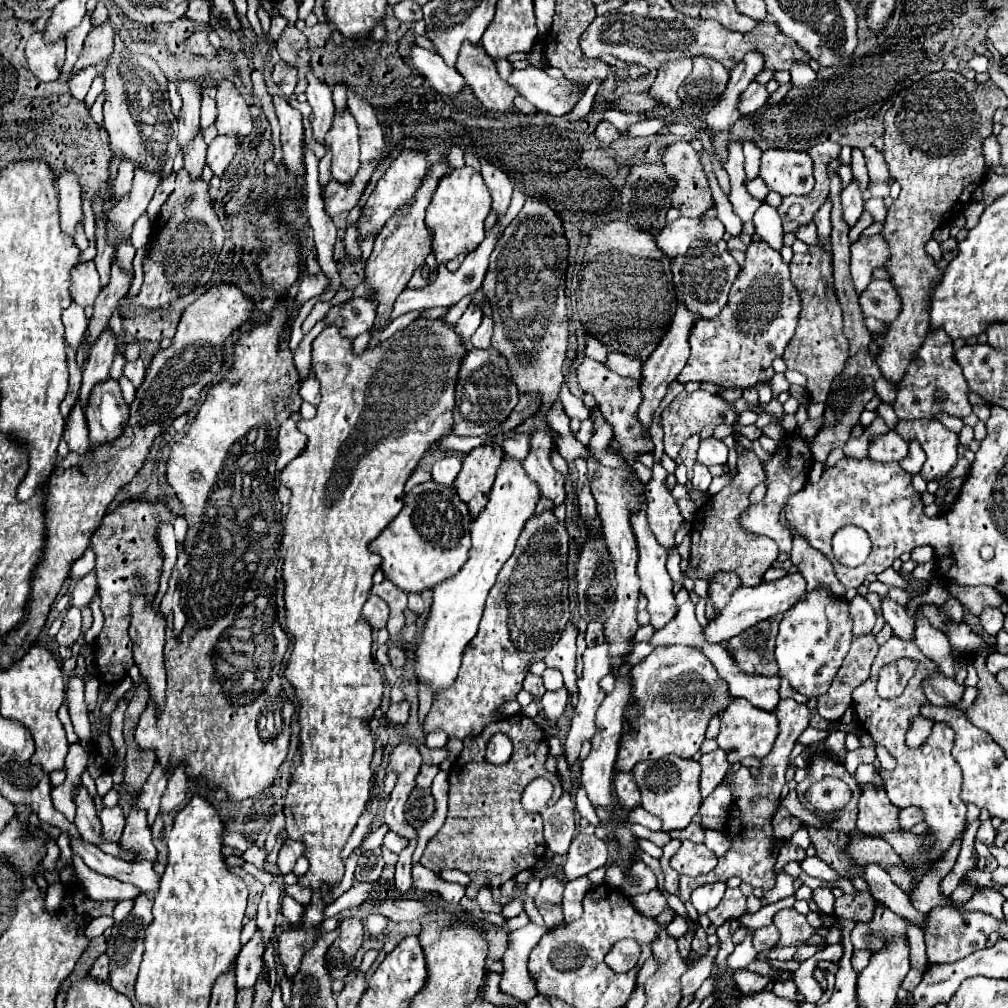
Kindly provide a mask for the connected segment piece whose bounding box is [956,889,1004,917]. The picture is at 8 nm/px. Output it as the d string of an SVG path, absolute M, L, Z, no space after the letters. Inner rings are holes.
M976 889L974 897L964 903L964 905L956 905L956 907L970 907L970 909L982 909L994 917L1002 917L1002 903L1004 897L992 889Z

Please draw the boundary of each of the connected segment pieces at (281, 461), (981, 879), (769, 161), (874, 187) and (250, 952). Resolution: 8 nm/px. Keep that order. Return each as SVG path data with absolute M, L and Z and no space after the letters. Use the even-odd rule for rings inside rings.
M288 419L288 421L284 421L280 425L278 449L280 449L280 457L278 457L276 467L280 471L306 449L306 435L298 431L298 427L296 427L296 423L292 419Z
M973 869L967 872L967 874L964 876L964 880L971 885L980 888L992 888L993 886L991 874L978 869Z
M768 149L762 153L760 177L782 197L808 195L814 187L812 159L808 153Z
M887 183L870 184L870 186L862 192L863 200L866 201L871 198L885 198L890 193L890 186Z
M260 929L252 935L252 939L242 947L236 959L236 987L252 987L264 967L262 961L264 941Z

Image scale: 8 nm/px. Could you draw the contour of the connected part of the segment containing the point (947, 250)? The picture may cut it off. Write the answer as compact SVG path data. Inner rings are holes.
M952 237L948 241L944 241L944 243L940 243L940 249L942 249L942 255L944 255L946 261L952 261L958 255L958 243Z

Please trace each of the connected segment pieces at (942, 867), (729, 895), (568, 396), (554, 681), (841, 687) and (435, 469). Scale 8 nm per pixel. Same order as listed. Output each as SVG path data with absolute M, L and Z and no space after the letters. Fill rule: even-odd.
M963 833L958 835L956 841L942 856L942 859L931 865L931 868L922 875L922 879L918 883L918 891L914 891L914 895L910 897L912 905L920 913L928 913L940 901L946 903L946 905L956 905L956 903L952 903L948 897L944 897L940 893L939 883L953 869L960 851L962 838Z
M726 889L726 895L718 907L708 911L708 919L714 927L720 927L724 921L732 917L740 917L746 911L746 897L740 889Z
M563 383L560 389L559 399L564 403L564 411L566 411L566 415L568 415L570 419L578 417L580 421L584 421L584 419L590 417L590 409L582 403L582 399L574 397L574 395L568 391L568 387L565 383Z
M547 668L542 674L542 679L548 691L558 690L564 686L562 674L554 668Z
M874 635L852 637L850 651L840 667L830 691L818 699L818 713L828 719L836 721L842 719L844 711L852 705L852 691L862 685L870 677L870 665L878 653L880 645L876 643Z
M450 455L450 457L444 457L444 459L436 461L432 465L432 471L430 473L432 473L432 479L436 483L440 483L440 485L452 485L454 479L458 477L460 469L462 469L462 461L458 457Z

